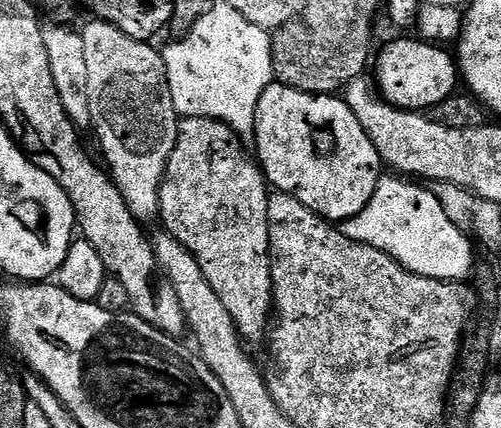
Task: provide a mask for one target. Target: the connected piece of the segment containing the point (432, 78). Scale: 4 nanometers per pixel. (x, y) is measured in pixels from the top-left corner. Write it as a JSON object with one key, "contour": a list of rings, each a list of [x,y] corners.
{"contour":[[[422,39],[414,40],[391,41],[380,53],[378,50],[373,61],[374,80],[383,100],[390,105],[395,105],[398,109],[429,111],[437,103],[441,103],[441,99],[456,92],[455,84],[458,86],[461,78],[456,58],[452,54],[450,57],[443,50],[446,48]]]}

